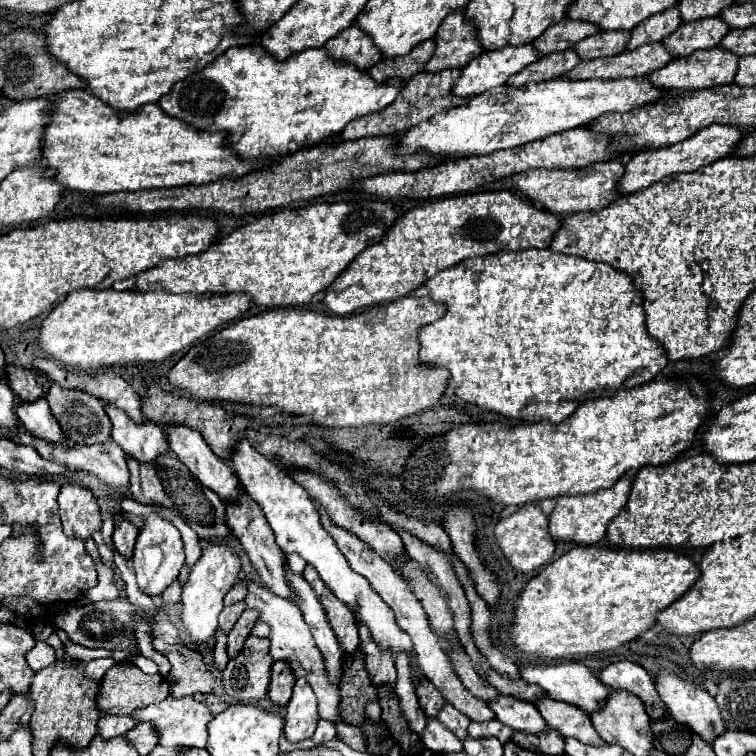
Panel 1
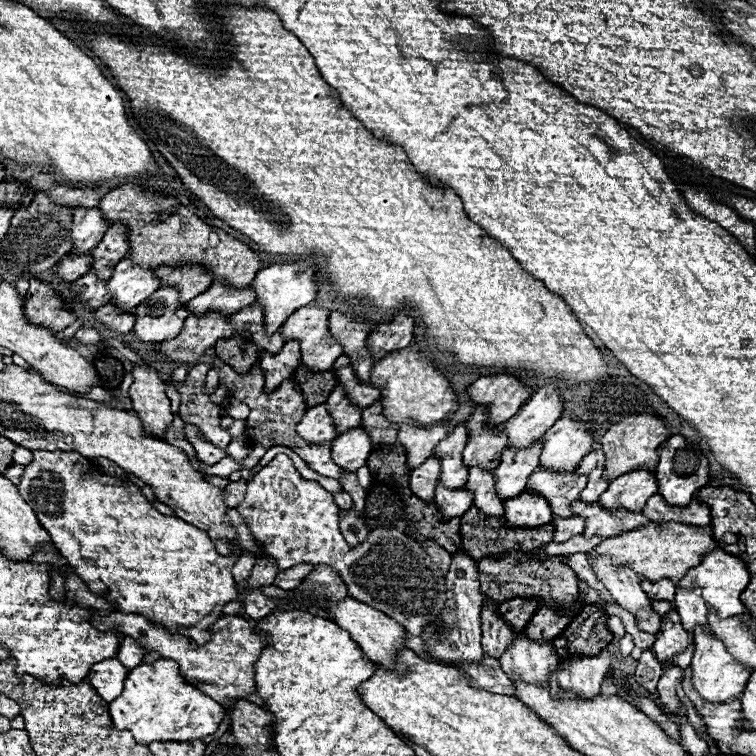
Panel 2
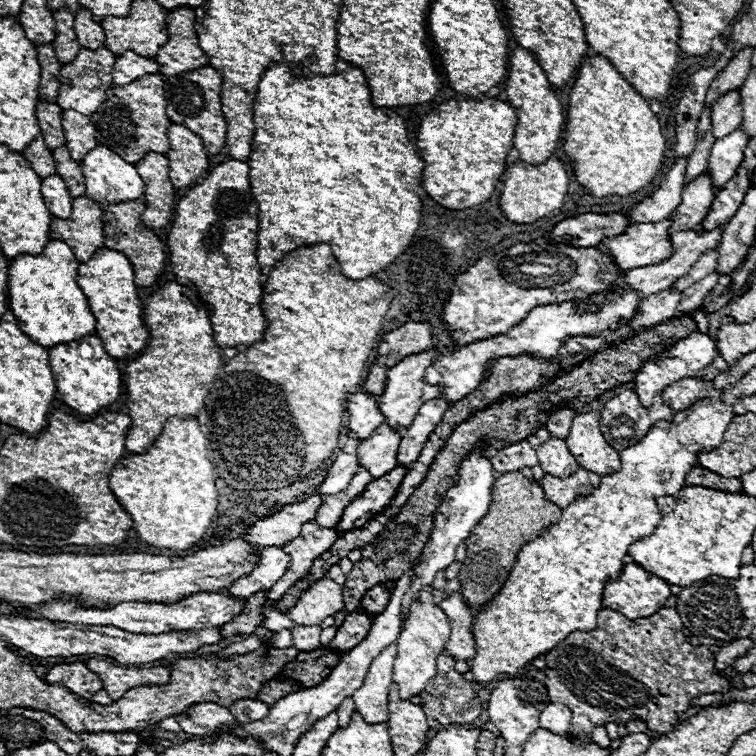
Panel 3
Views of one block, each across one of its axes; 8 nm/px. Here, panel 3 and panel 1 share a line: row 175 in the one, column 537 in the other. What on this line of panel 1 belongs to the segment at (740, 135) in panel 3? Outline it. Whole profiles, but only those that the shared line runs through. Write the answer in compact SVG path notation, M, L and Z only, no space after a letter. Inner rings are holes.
M500 696L496 702L490 702L488 706L496 712L496 718L502 724L510 726L516 732L542 734L548 730L548 724L544 722L536 706L532 706L532 702L516 702L516 698Z

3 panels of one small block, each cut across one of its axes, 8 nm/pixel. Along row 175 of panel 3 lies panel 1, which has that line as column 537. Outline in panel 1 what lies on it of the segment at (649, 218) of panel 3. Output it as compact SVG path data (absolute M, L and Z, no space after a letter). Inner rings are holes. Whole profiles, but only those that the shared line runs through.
M562 662L556 666L524 666L524 668L520 668L520 674L522 674L522 680L526 680L528 684L540 686L550 698L578 706L580 710L584 710L588 714L602 710L602 706L608 702L608 698L612 694L612 688L604 686L600 682L600 678L588 666L584 666L580 662Z

